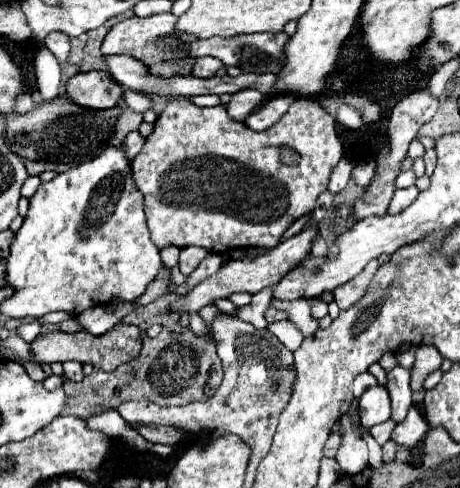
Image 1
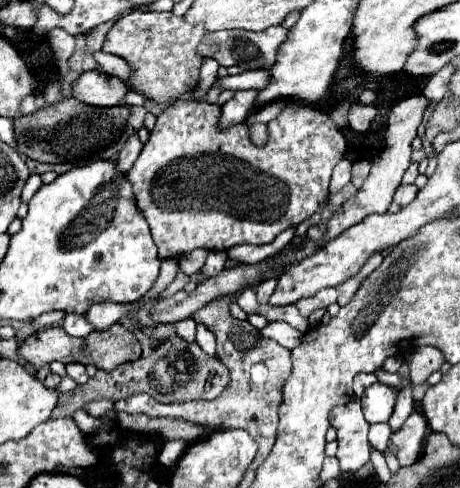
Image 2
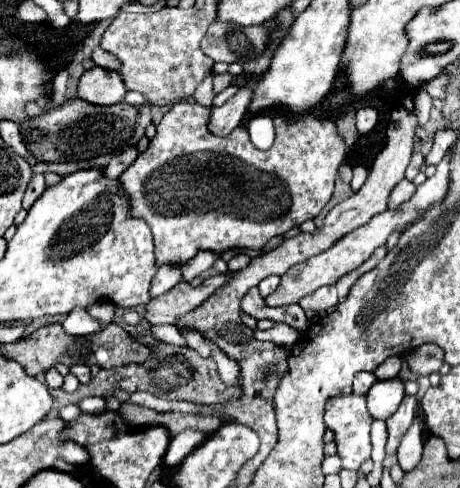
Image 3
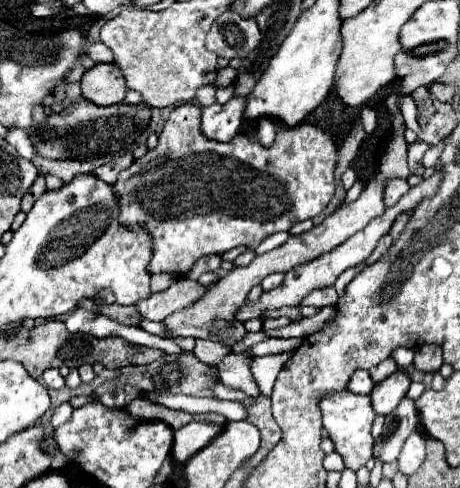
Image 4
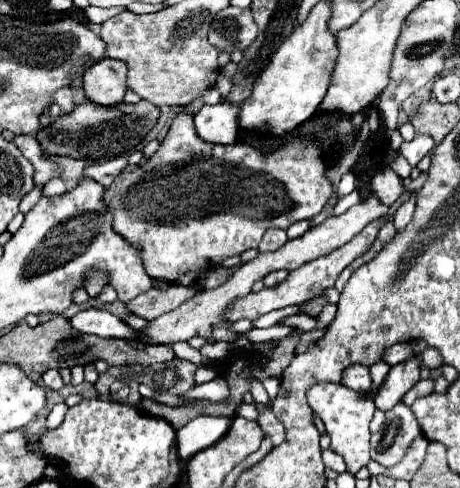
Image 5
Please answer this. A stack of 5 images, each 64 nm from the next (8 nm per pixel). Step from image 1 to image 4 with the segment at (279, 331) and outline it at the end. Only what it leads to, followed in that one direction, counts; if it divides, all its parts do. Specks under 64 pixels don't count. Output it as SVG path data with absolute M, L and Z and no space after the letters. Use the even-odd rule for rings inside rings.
M264 330L248 332L248 334L246 334L246 338L244 338L238 346L234 346L234 352L242 352L244 348L250 348L250 346L254 346L254 344L262 342L262 340L268 340L268 338L270 338L270 336L268 336L268 334L264 334Z

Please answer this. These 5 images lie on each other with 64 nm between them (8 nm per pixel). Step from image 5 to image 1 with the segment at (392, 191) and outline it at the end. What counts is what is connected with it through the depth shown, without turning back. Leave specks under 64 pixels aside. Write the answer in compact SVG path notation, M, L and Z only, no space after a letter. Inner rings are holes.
M412 186L412 188L404 188L404 190L394 190L394 196L390 200L390 206L388 206L388 214L398 214L402 210L406 210L418 196L418 188Z

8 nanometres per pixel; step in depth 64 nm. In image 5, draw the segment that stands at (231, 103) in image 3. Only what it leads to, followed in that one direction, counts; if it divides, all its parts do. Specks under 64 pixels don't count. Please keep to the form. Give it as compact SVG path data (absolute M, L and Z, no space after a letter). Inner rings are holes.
M230 102L202 106L200 112L194 116L196 132L206 142L232 144L238 138L238 112L240 108Z

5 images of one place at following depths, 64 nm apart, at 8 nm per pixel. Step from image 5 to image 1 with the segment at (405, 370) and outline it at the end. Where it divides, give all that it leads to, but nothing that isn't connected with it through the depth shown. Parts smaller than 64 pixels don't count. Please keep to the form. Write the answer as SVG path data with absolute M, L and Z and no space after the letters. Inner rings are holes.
M384 386L370 388L360 396L360 422L364 428L372 428L380 422L386 422L390 418L390 400Z

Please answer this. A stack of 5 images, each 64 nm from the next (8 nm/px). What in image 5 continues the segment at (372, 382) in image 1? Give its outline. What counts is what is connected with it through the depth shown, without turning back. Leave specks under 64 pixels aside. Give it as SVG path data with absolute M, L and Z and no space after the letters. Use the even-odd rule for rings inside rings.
M352 366L346 368L344 376L342 376L342 384L356 390L356 392L366 392L370 394L372 390L372 380L370 380L370 372L364 366Z

